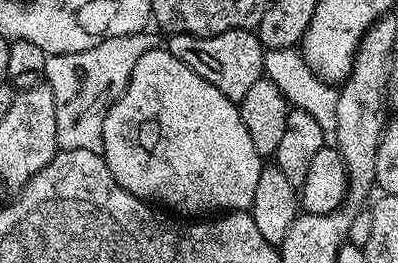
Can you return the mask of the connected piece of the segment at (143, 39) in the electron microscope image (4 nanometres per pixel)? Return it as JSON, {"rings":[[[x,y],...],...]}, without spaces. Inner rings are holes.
{"rings":[[[151,32],[113,36],[85,48],[85,52],[48,54],[45,82],[53,92],[56,105],[57,146],[59,150],[103,152],[103,125],[109,108],[125,92],[133,76],[133,67],[145,52],[156,49],[157,42]]]}

